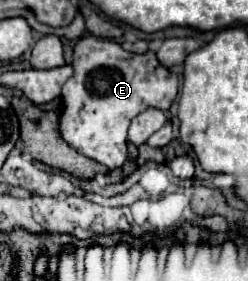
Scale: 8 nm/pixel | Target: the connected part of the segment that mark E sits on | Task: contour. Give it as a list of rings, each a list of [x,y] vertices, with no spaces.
[[[92,35],[76,43],[72,67],[74,75],[62,87],[62,139],[82,155],[104,163],[108,169],[122,167],[128,155],[126,131],[130,119],[148,107],[168,111],[178,93],[178,77],[162,67],[154,51],[142,55],[128,53],[116,41]]]

